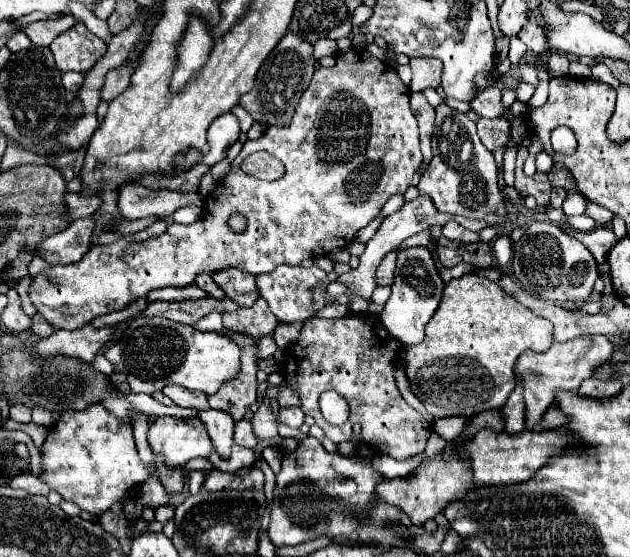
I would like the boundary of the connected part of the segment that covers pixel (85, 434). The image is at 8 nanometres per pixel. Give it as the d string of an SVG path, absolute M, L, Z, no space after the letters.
M101 404L89 406L87 410L65 410L61 414L61 420L51 426L49 436L43 444L43 466L45 466L45 474L41 476L47 486L51 490L57 490L65 500L77 504L81 510L91 512L91 514L103 514L105 510L109 510L109 506L117 500L125 500L127 498L127 490L135 484L145 482L149 476L159 476L161 484L167 488L167 492L181 492L183 490L183 470L181 468L171 468L171 466L163 466L163 462L159 462L159 458L155 458L155 466L147 468L139 456L137 456L137 448L133 442L133 428L125 422L121 422L119 418L115 418L113 414L109 414L105 408L101 408Z

